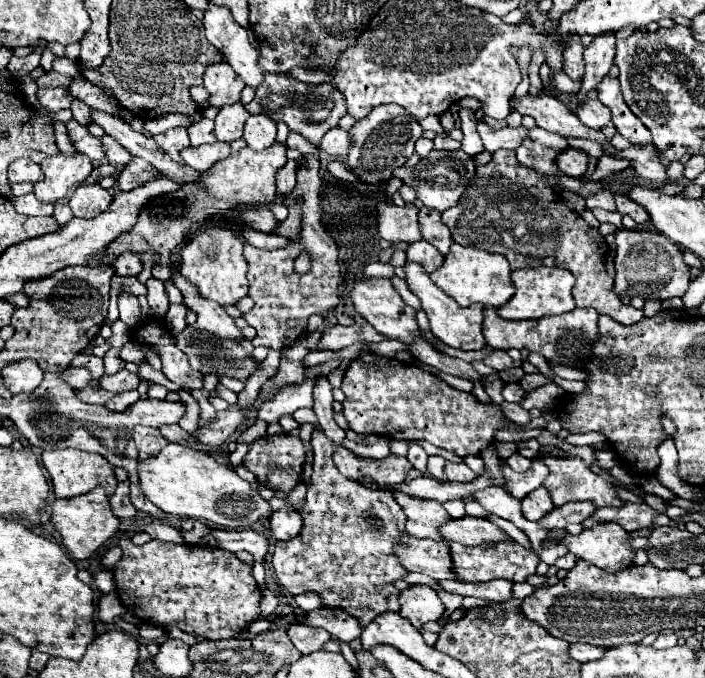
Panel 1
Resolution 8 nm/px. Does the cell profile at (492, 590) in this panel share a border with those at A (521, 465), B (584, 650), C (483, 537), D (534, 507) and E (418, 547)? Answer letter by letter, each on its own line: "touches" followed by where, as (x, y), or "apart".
A: apart
B: apart
C: apart
D: apart
E: touches (449, 579)

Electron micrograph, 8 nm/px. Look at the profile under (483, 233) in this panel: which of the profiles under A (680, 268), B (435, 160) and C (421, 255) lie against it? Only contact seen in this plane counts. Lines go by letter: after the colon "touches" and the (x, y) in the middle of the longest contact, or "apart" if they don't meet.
A: touches (614, 287)
B: touches (463, 191)
C: apart

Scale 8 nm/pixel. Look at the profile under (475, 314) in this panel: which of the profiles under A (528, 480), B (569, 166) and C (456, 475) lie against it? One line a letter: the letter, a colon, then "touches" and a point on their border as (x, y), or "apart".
A: apart
B: apart
C: apart

